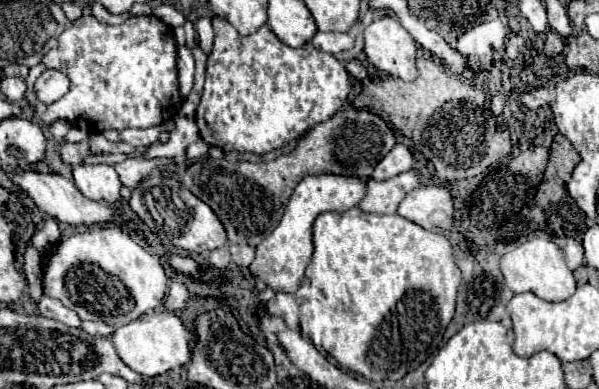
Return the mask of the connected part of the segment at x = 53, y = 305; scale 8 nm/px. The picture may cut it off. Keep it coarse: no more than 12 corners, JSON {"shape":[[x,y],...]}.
{"shape":[[45,294],[39,302],[41,315],[64,325],[80,327],[82,321],[58,299]]}

